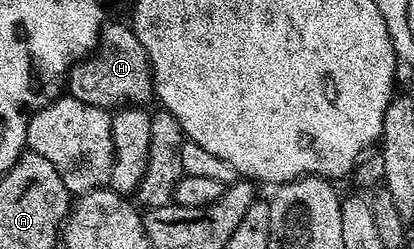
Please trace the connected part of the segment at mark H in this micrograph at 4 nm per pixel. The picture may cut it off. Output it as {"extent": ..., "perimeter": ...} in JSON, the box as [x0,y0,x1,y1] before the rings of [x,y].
{"extent":[66,23,153,110],"perimeter":[[[105,23],[100,29],[100,42],[94,51],[77,60],[66,77],[67,95],[90,106],[115,110],[121,106],[148,106],[153,103],[152,67],[142,42],[127,23]]]}

